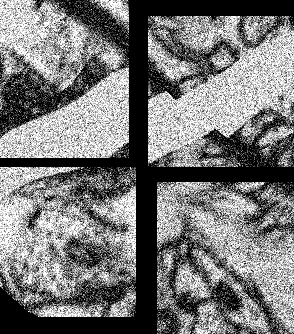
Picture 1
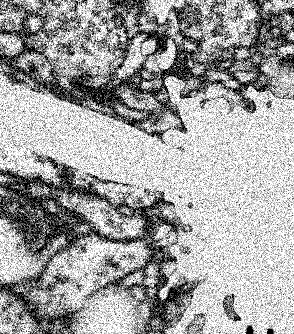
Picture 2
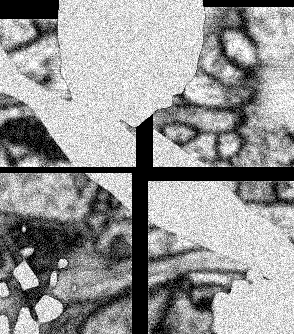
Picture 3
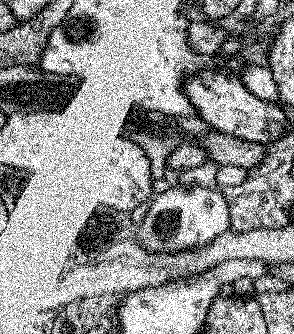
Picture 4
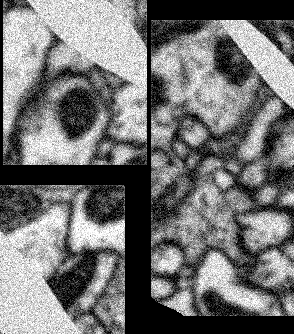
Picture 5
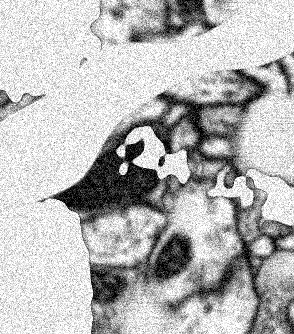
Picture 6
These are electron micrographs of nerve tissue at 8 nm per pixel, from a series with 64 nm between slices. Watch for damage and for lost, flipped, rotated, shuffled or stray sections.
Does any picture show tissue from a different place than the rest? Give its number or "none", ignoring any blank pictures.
2

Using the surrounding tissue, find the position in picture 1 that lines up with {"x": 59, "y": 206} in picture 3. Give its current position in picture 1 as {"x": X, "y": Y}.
{"x": 60, "y": 74}

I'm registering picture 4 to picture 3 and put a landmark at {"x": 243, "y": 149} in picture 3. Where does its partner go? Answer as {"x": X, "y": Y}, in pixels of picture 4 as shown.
{"x": 244, "y": 181}

